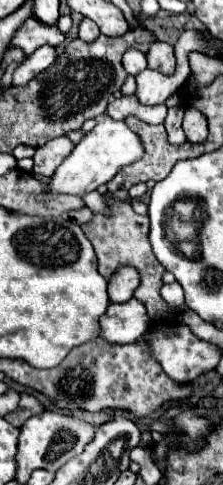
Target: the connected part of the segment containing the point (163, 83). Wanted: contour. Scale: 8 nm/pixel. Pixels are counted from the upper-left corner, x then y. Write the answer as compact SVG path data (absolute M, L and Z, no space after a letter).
M177 60L177 70L173 76L161 76L155 70L145 68L135 80L137 80L137 90L135 96L141 104L155 106L155 104L165 104L165 100L187 80L191 74L189 70L189 60Z

